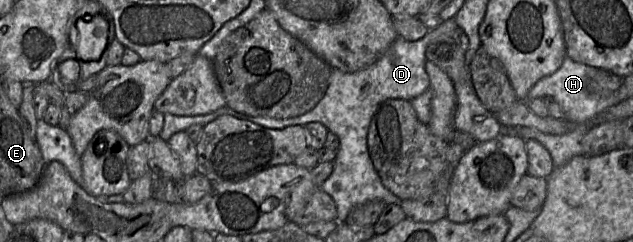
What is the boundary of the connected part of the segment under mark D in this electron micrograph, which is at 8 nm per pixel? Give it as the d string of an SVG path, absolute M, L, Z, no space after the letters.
M454 18L448 19L440 26L430 31L420 40L408 41L398 36L388 50L369 67L346 73L333 69L330 83L324 97L311 111L294 118L273 119L248 116L234 111L227 106L210 114L198 116L176 116L165 114L164 126L160 137L168 141L172 135L184 131L192 125L204 127L221 115L231 116L249 121L269 129L284 129L290 126L305 126L312 122L322 123L327 129L336 134L340 145L334 160L334 169L328 179L322 184L321 190L329 194L335 202L338 223L346 220L350 211L357 205L372 200L382 200L387 205L400 204L401 200L387 190L381 182L368 153L367 133L371 118L378 106L387 99L403 99L411 101L429 89L430 79L425 70L426 49L437 41L454 43L453 35L460 27Z

